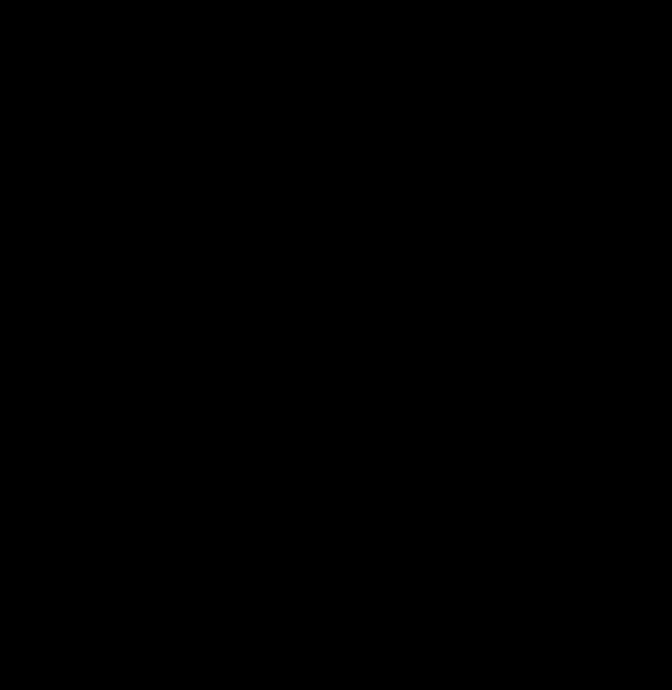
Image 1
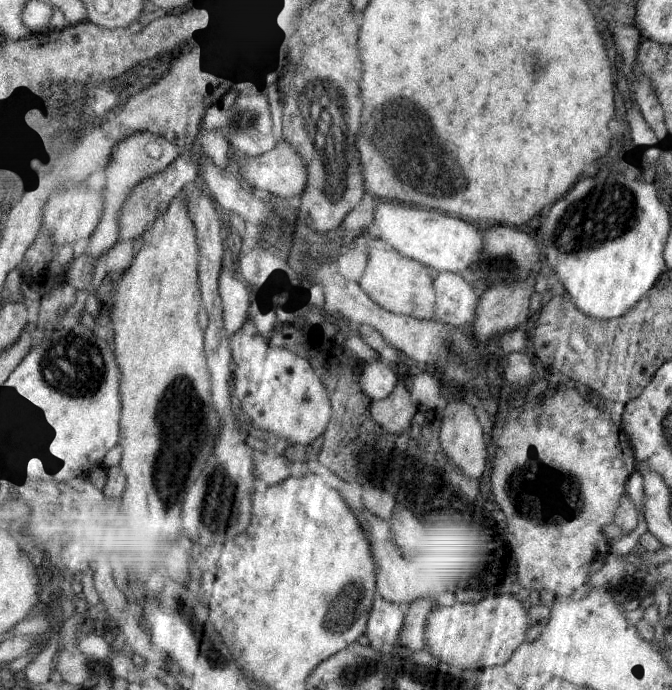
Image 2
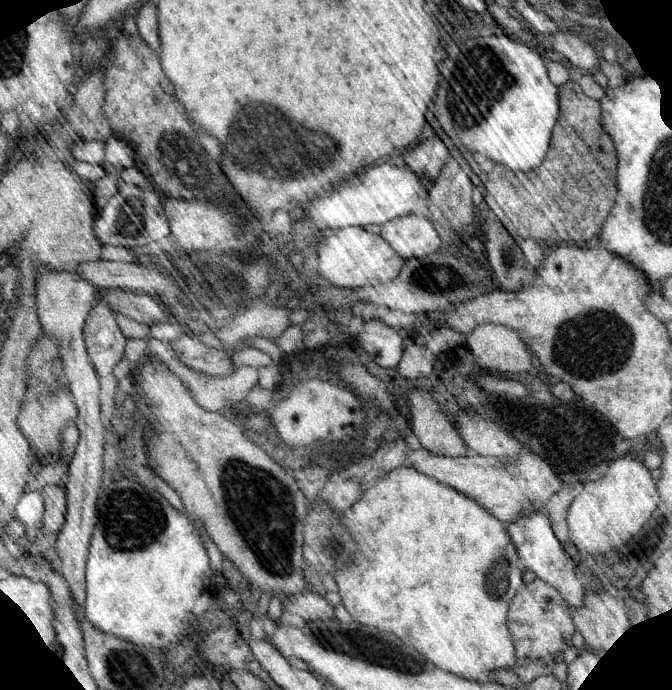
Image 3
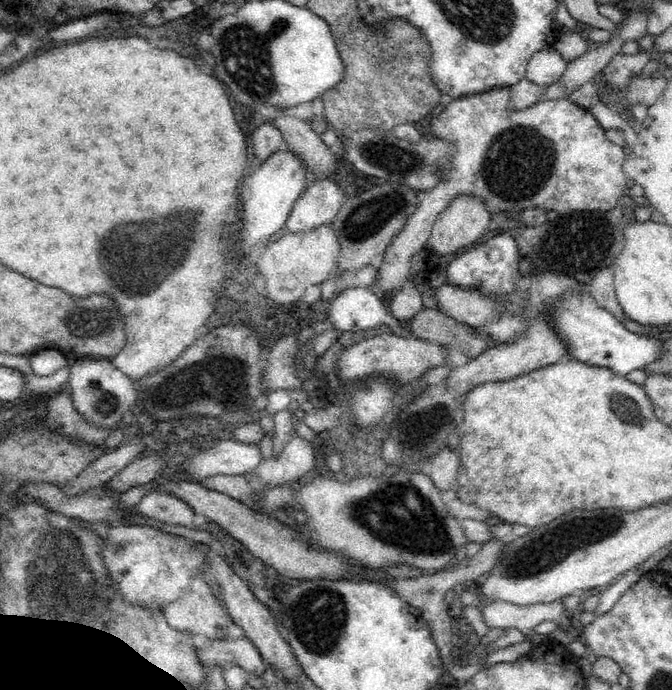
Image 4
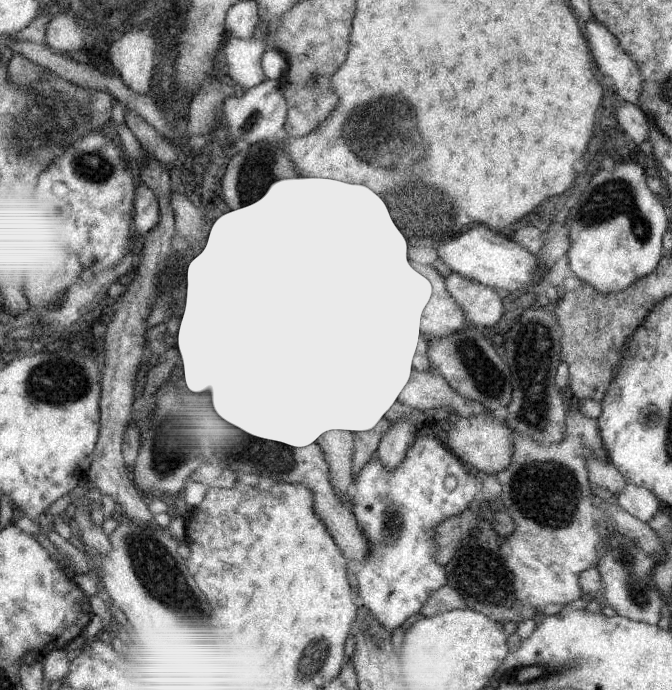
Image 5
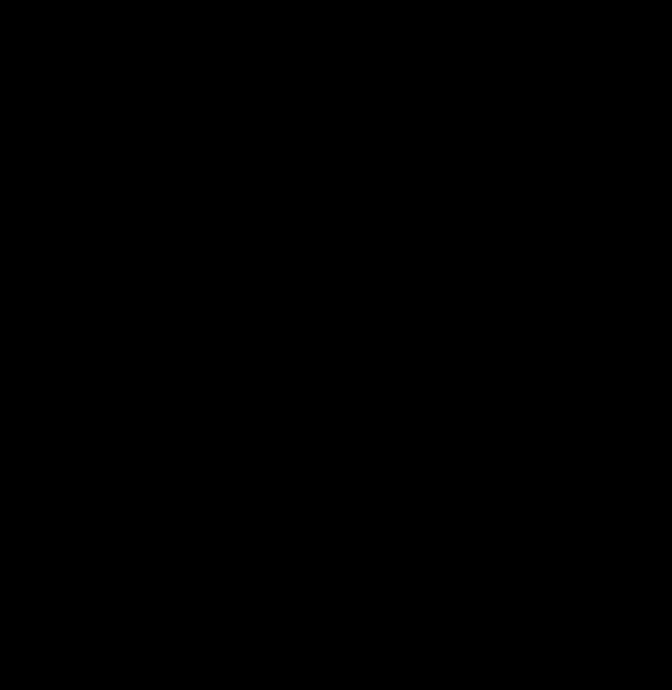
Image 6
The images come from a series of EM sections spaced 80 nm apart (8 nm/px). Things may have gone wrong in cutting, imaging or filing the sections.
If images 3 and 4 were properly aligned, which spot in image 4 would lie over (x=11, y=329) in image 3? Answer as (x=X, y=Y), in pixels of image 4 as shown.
(x=94, y=563)

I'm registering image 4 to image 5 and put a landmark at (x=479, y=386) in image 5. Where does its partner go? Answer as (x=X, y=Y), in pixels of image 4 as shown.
(x=401, y=211)

